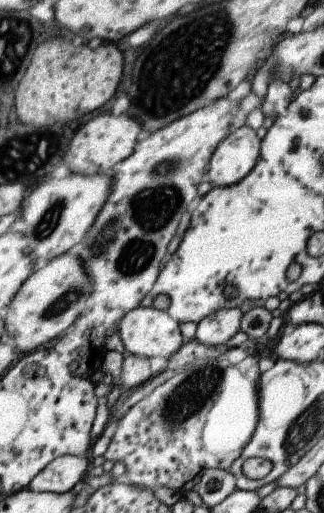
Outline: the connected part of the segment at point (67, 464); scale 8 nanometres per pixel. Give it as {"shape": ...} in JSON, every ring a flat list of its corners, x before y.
{"shape":[[67,454,52,461,30,483,34,492,65,493,71,491,81,479,84,479,92,459,86,455]]}

